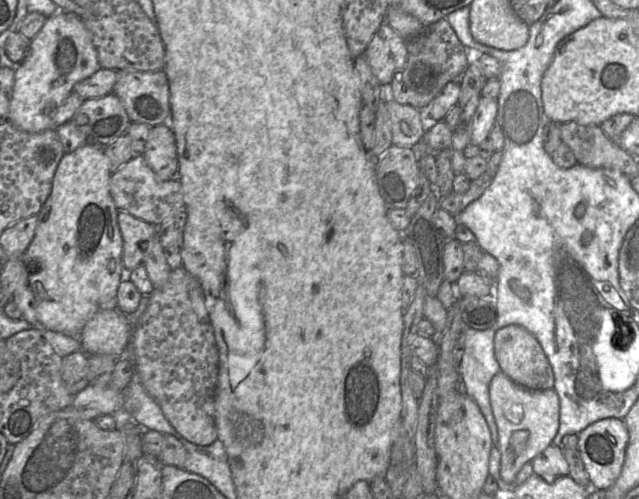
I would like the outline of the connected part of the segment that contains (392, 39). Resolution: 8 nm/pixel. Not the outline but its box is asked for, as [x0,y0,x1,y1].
[365,22,407,86]

